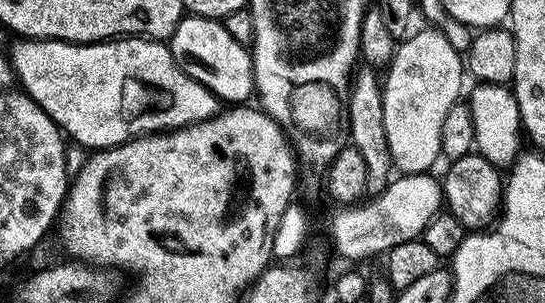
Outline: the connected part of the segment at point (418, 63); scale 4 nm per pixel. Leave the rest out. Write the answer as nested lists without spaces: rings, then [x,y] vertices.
[[[425,28],[413,34],[405,43],[393,51],[393,60],[383,74],[383,128],[387,128],[387,148],[391,152],[394,167],[401,174],[424,174],[432,171],[437,158],[442,157],[441,129],[447,111],[462,97],[461,74],[463,78],[463,58],[450,41],[440,31]]]

